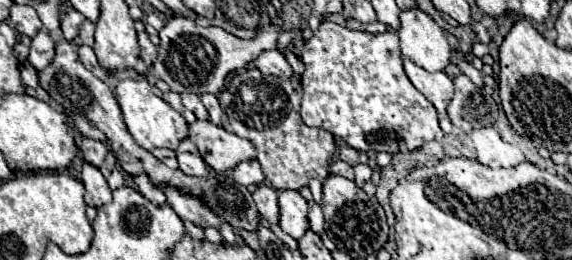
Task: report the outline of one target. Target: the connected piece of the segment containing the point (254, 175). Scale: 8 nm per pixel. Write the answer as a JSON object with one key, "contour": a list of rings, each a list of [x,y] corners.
{"contour":[[[249,160],[249,162],[241,162],[235,170],[233,170],[233,180],[237,180],[243,186],[249,184],[261,184],[265,182],[265,174],[261,170],[261,164],[257,160]]]}

